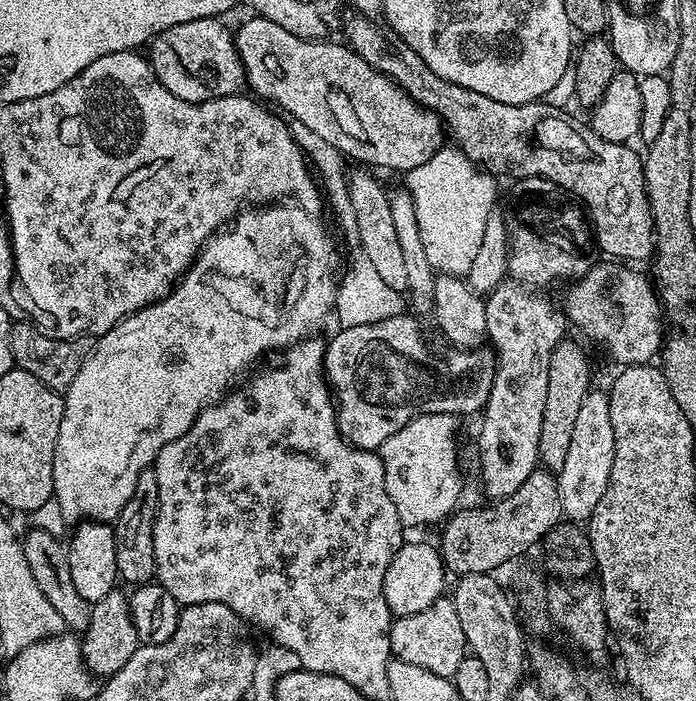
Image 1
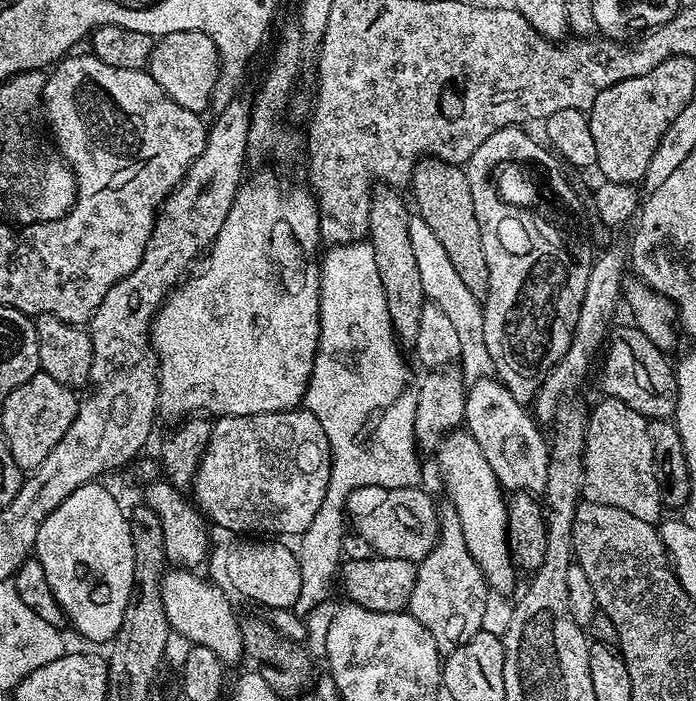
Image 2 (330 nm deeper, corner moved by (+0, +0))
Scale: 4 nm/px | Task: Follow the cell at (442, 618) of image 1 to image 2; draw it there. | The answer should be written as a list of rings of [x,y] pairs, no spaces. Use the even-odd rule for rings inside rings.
[[[450,506],[439,509],[440,534],[436,537],[436,545],[430,550],[425,560],[419,561],[414,582],[414,594],[410,594],[407,611],[412,613],[426,630],[430,630],[430,638],[434,638],[434,646],[441,654],[458,650],[474,634],[484,627],[484,615],[488,612],[488,596],[490,589],[484,583],[484,575],[470,550],[466,550],[466,538],[462,538],[462,524],[458,522],[458,514]]]

